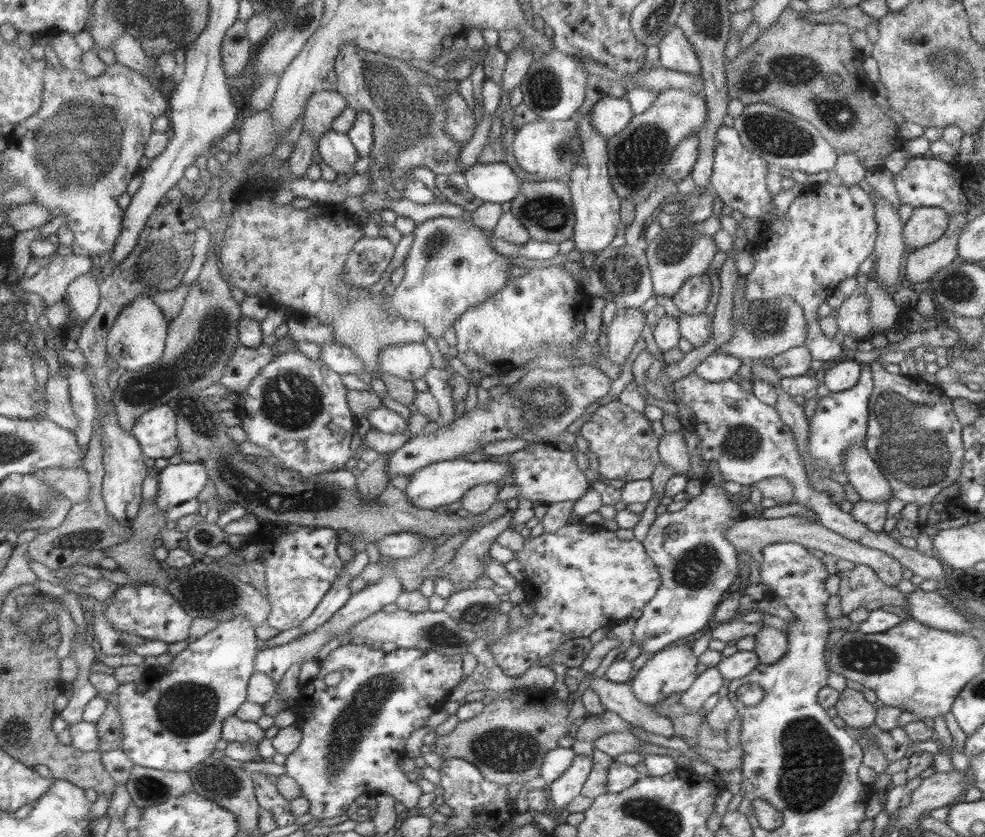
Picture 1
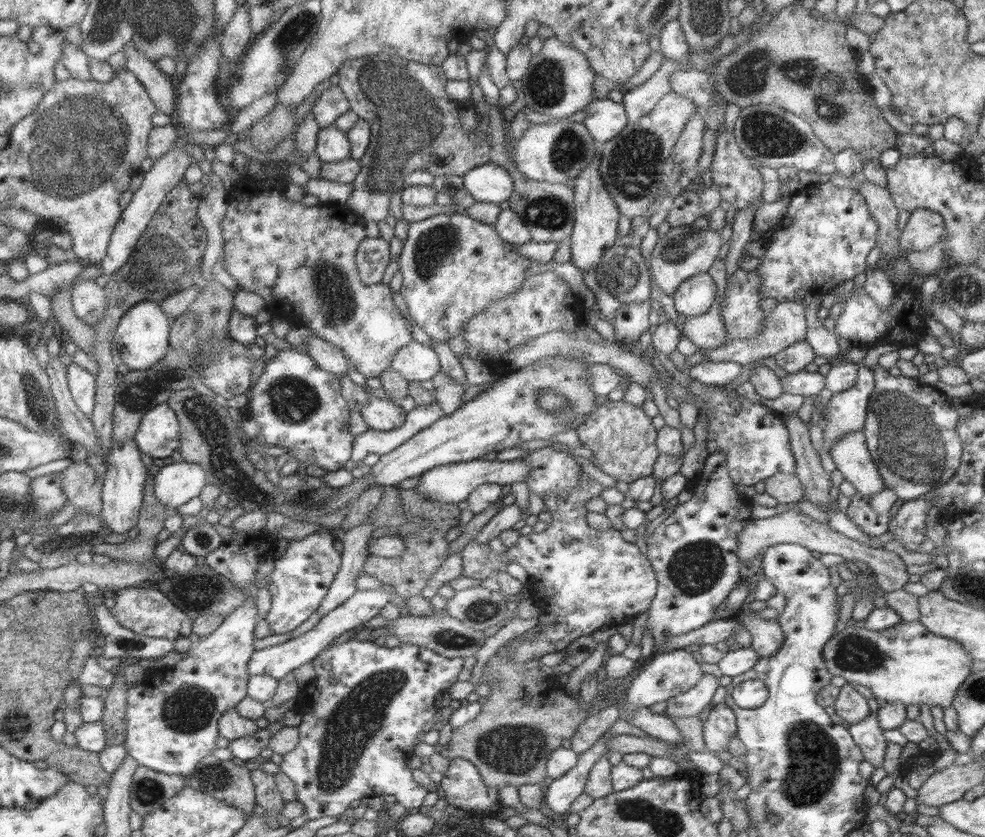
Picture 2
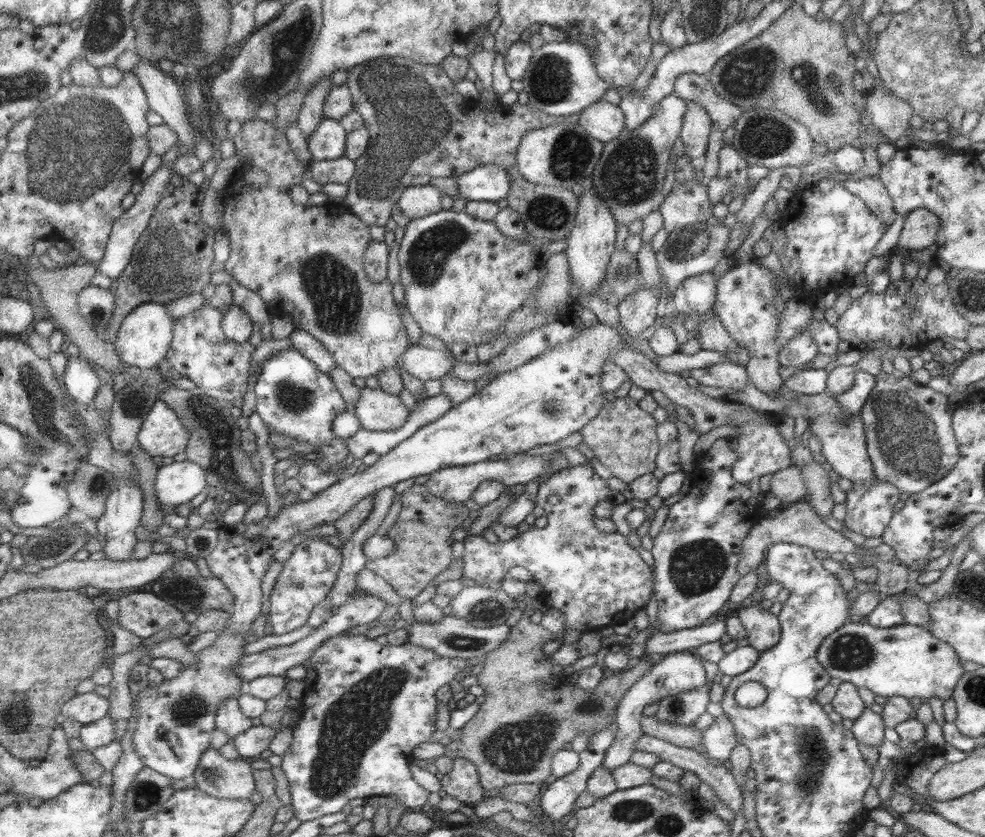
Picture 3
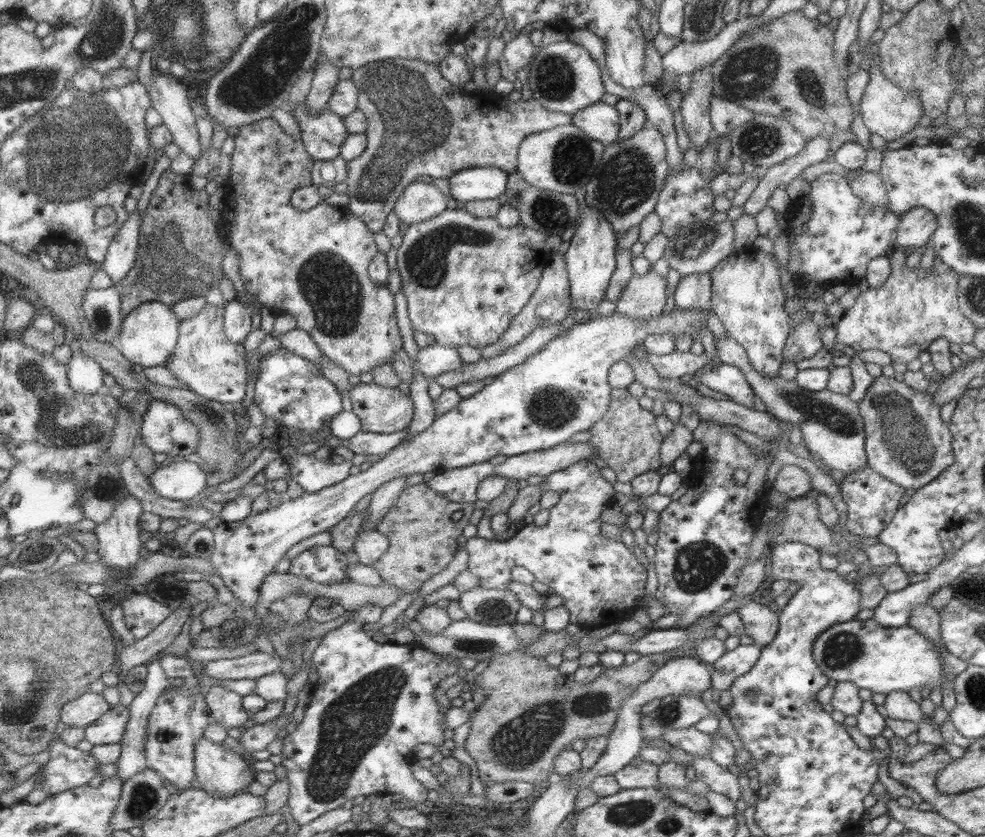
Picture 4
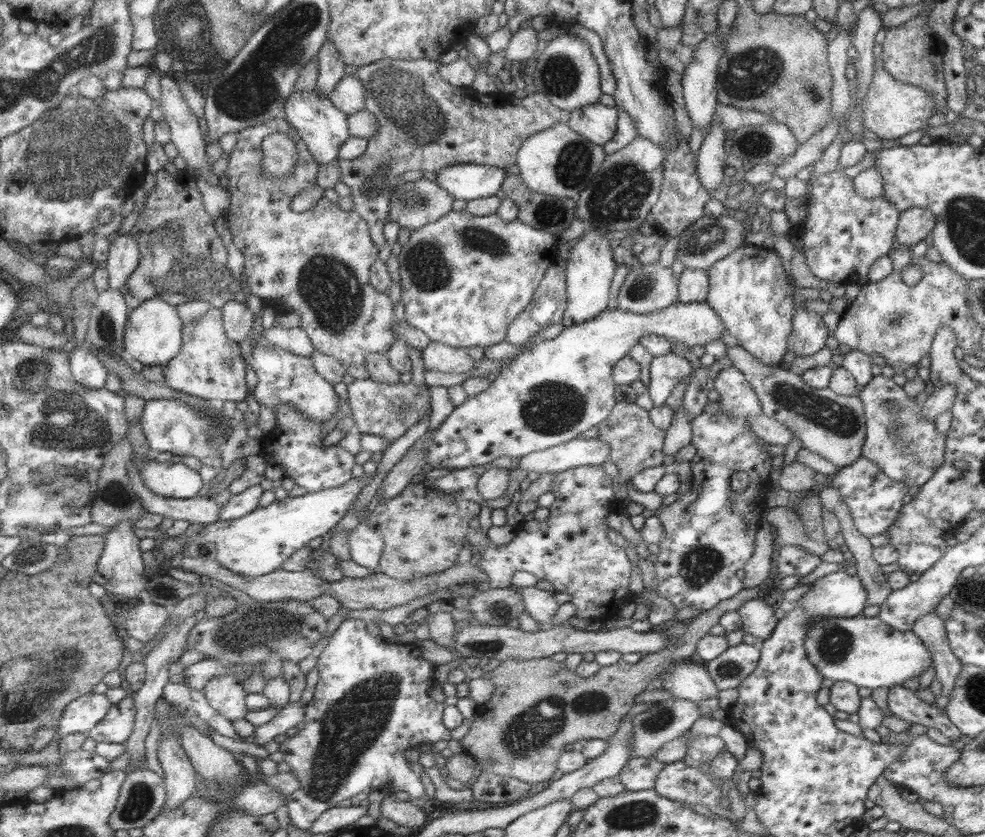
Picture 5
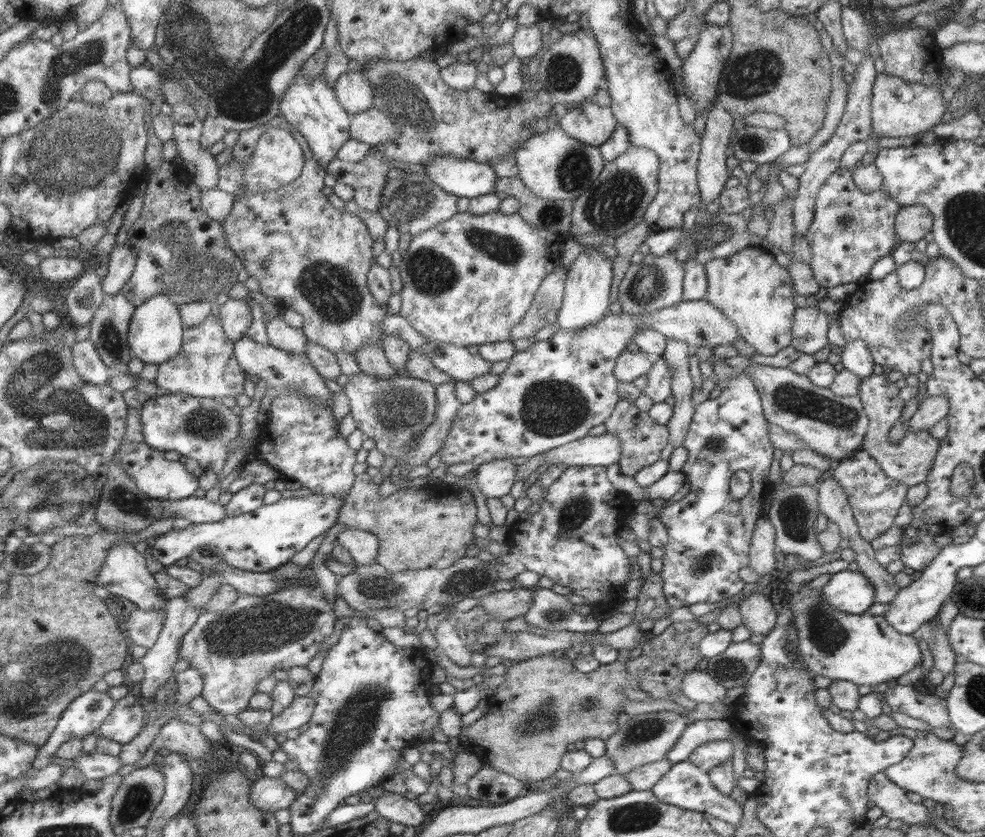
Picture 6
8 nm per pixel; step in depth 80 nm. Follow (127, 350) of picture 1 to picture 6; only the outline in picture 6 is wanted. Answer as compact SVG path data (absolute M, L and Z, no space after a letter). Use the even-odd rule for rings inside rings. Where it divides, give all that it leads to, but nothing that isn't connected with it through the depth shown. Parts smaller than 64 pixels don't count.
M163 294L154 295L143 302L143 305L134 308L127 328L127 346L132 357L144 364L160 365L180 352L183 330L178 306Z

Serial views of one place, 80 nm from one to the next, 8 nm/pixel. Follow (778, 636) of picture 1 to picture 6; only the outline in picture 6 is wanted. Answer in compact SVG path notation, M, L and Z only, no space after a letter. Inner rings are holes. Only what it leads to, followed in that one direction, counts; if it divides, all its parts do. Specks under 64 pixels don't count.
M751 593L744 596L737 604L742 623L752 634L767 634L775 624L778 607L773 606L767 596L759 593Z

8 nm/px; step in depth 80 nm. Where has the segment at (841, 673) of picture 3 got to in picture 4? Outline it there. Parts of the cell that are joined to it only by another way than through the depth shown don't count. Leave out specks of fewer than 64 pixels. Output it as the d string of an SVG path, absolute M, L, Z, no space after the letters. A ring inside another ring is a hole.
M851 619L847 622L832 624L829 628L819 633L812 642L811 654L815 664L827 678L833 678L836 682L852 682L858 688L867 688L872 693L889 694L893 691L908 693L911 688L929 686L929 690L939 686L941 689L941 663L938 649L922 634L915 632L908 624L899 628L881 626L873 619Z

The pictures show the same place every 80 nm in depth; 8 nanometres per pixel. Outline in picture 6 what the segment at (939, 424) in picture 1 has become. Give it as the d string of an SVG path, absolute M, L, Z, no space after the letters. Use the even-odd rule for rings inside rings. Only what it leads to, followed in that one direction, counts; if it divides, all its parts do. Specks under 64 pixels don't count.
M871 373L860 380L858 396L868 417L869 425L859 450L870 454L889 478L900 482L901 485L912 487L923 483L926 479L927 473L931 470L931 463L938 447L938 441L931 437L926 430L910 430L906 426L906 421L900 425L905 430L903 439L894 445L887 441L888 430L895 421L900 419L904 407L904 402L898 398L898 391L899 388L895 383L887 381L884 374Z

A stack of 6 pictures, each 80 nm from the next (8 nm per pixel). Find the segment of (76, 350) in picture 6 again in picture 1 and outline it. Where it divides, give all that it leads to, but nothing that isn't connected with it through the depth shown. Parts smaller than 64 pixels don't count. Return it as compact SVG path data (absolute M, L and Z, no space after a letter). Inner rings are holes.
M71 368L65 375L68 382L68 396L71 410L77 416L75 437L82 448L86 448L91 438L92 424L96 416L90 376L81 369Z

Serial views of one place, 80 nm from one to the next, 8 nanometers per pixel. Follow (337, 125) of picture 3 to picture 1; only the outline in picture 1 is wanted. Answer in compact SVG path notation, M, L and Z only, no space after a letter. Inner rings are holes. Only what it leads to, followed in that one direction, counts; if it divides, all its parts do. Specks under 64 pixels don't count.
M327 130L318 138L317 150L323 162L337 174L345 174L358 159L355 147L342 132Z

